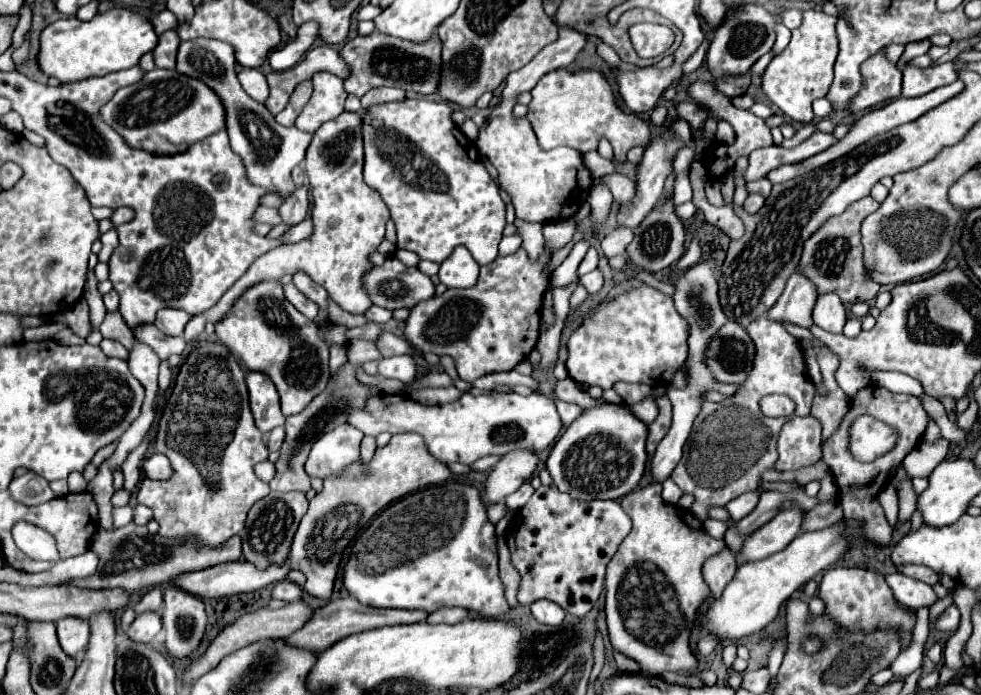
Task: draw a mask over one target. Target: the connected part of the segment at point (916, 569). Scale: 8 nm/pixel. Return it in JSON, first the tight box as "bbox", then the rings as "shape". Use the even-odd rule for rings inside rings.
{"bbox":[897,565,939,585],"shape":[[[899,565],[897,569],[899,569],[903,575],[907,575],[907,577],[915,577],[915,579],[921,579],[921,581],[925,581],[925,583],[929,583],[929,585],[939,583],[937,573],[931,571],[931,569],[927,569],[927,567],[921,567],[921,565]]]}

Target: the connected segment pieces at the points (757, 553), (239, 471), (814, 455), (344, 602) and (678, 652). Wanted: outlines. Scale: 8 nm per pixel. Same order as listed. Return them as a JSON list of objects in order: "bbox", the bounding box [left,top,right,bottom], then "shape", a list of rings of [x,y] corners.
[{"bbox":[737,509,803,565],"shape":[[[795,509],[781,511],[769,523],[745,535],[737,563],[741,565],[741,563],[761,561],[781,551],[785,545],[789,545],[801,531],[801,515],[803,511],[795,511]]]},{"bbox":[137,339,269,545],"shape":[[[213,339],[197,341],[183,365],[179,367],[175,383],[171,385],[169,397],[161,411],[155,451],[169,457],[173,475],[165,481],[143,479],[137,487],[137,503],[153,511],[153,517],[159,523],[159,535],[197,535],[207,545],[221,545],[243,529],[251,505],[269,495],[269,485],[263,483],[253,471],[257,463],[267,461],[269,447],[263,439],[263,433],[255,427],[253,413],[249,409],[249,393],[243,367],[223,343]]]},{"bbox":[773,415,823,471],"shape":[[[811,415],[793,417],[791,421],[787,421],[779,433],[777,453],[779,453],[779,459],[775,461],[775,467],[773,467],[775,471],[797,471],[797,469],[811,467],[817,461],[821,461],[823,451],[821,451],[821,425],[819,425],[819,421],[815,421]]]},{"bbox":[285,597,425,653],"shape":[[[345,597],[345,599],[335,599],[331,603],[327,603],[325,607],[313,611],[313,615],[309,617],[309,621],[295,633],[291,633],[289,637],[285,637],[285,643],[295,647],[295,649],[305,649],[311,653],[319,653],[327,647],[331,647],[335,641],[359,633],[359,631],[369,631],[369,629],[379,629],[385,625],[407,625],[407,623],[417,623],[417,621],[425,621],[425,613],[423,611],[405,611],[405,609],[377,609],[377,607],[369,607],[359,603],[355,597]]]},{"bbox":[605,483,725,675],"shape":[[[651,483],[643,489],[635,489],[621,499],[621,507],[633,521],[631,533],[621,541],[619,551],[607,565],[605,589],[607,589],[607,627],[609,639],[615,651],[639,663],[641,673],[663,675],[665,671],[683,671],[691,673],[697,669],[697,659],[689,651],[689,633],[693,625],[693,617],[699,605],[711,595],[707,583],[703,581],[701,567],[703,561],[719,549],[723,549],[725,541],[717,541],[703,529],[703,523],[687,509],[677,505],[669,505],[661,499],[661,485]]]}]

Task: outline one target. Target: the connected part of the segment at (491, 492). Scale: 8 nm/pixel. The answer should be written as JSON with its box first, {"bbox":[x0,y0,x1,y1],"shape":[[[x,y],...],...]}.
{"bbox":[485,449,539,503],"shape":[[[515,449],[501,457],[493,467],[485,483],[487,501],[495,503],[505,499],[509,493],[517,491],[525,481],[529,481],[537,469],[539,453],[531,449]]]}

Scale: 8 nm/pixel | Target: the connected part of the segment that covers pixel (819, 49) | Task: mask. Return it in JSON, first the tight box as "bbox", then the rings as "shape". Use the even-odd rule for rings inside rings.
{"bbox":[761,11,839,123],"shape":[[[805,11],[801,27],[793,31],[793,37],[785,51],[767,65],[761,81],[763,93],[791,121],[811,123],[813,121],[811,103],[815,97],[823,97],[823,93],[827,93],[833,81],[833,63],[837,51],[839,47],[835,35],[835,15],[825,15],[823,11]]]}

